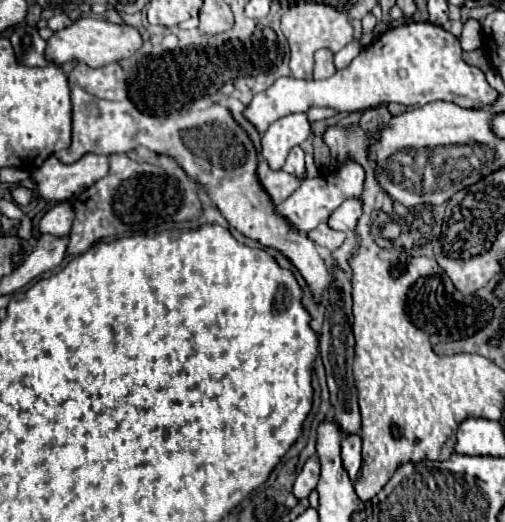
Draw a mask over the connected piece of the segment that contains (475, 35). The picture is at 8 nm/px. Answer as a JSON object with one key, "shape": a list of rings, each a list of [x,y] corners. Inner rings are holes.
{"shape":[[[469,19],[463,27],[463,33],[459,37],[463,51],[473,51],[481,47],[481,25],[475,19]]]}

